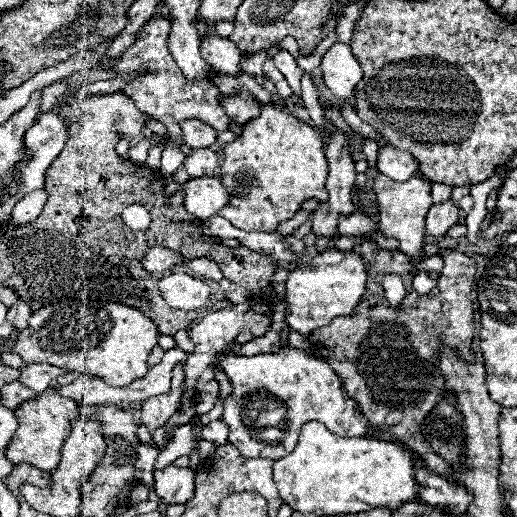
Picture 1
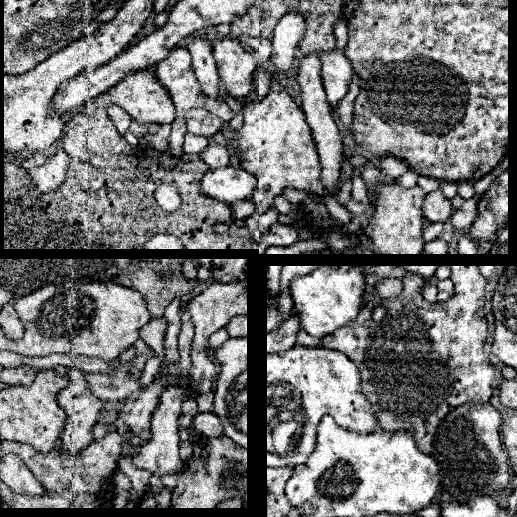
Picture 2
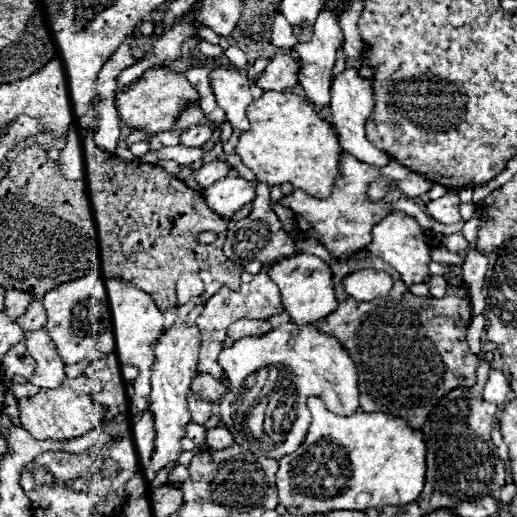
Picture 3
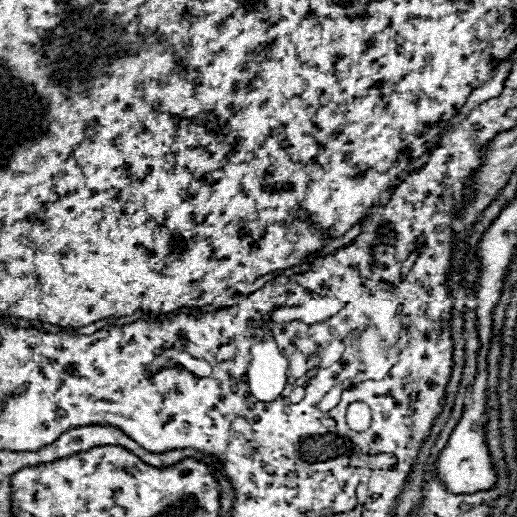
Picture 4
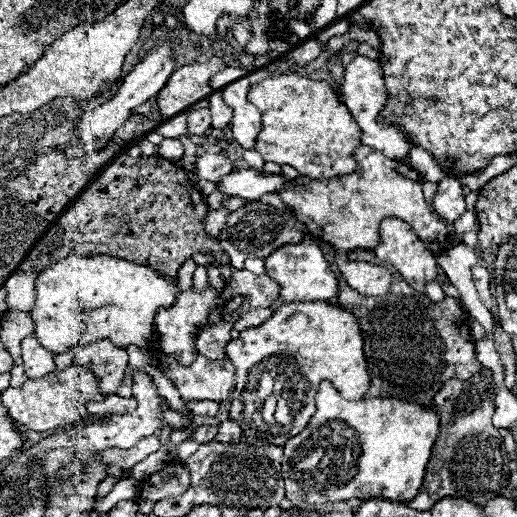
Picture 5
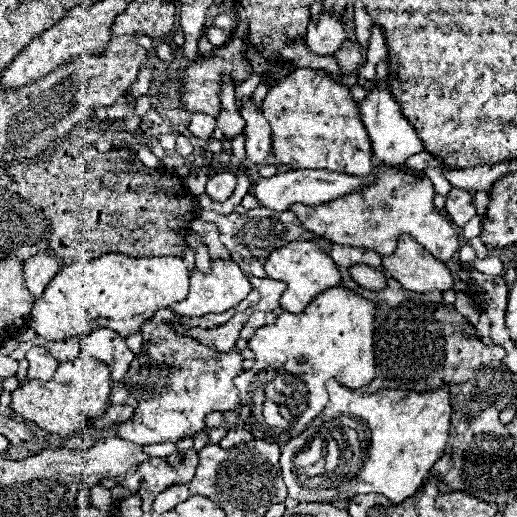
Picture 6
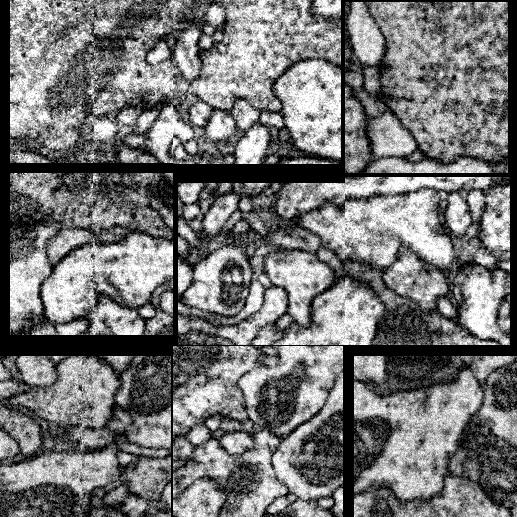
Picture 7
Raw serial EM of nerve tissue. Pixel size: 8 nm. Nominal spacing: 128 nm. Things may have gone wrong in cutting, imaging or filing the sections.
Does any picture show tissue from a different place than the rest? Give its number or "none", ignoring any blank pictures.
4

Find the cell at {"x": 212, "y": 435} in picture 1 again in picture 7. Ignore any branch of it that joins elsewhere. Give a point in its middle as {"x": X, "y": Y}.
{"x": 238, "y": 442}

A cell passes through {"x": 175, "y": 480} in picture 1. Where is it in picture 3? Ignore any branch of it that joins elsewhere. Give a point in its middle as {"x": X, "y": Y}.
{"x": 177, "y": 350}

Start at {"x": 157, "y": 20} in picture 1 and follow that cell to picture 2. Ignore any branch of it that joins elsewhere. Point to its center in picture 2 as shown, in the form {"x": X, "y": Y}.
{"x": 176, "y": 74}

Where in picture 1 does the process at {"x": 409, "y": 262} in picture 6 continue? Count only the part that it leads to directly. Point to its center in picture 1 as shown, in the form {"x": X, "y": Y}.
{"x": 403, "y": 206}

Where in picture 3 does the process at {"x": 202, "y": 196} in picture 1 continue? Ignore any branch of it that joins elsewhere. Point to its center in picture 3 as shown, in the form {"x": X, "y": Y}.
{"x": 226, "y": 196}

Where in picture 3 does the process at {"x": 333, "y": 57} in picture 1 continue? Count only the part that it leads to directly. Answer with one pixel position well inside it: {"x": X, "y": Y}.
{"x": 353, "y": 98}

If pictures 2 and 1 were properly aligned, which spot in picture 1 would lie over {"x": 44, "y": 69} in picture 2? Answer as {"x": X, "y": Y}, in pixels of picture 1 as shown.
{"x": 40, "y": 79}

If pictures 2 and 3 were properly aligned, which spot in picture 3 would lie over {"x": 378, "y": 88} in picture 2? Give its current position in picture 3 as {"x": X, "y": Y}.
{"x": 382, "y": 95}

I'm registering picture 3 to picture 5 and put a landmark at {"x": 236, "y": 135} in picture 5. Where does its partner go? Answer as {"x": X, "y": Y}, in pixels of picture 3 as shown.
{"x": 234, "y": 144}

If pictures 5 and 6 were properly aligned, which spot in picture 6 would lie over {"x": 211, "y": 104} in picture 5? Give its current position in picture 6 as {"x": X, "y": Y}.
{"x": 217, "y": 112}

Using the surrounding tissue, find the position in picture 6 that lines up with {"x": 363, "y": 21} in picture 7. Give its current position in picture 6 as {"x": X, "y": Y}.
{"x": 372, "y": 19}

